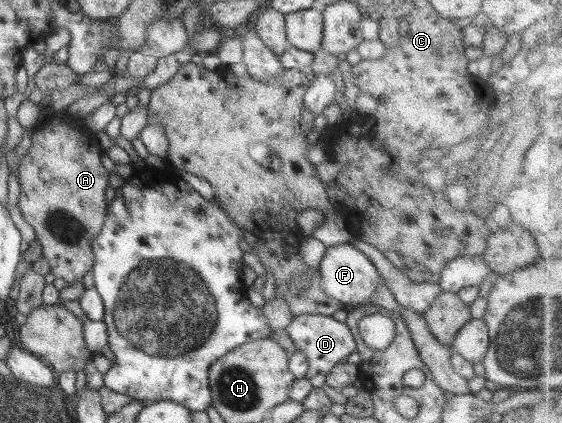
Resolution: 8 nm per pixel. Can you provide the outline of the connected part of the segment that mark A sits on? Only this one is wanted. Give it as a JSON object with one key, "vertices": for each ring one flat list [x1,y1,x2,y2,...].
{"vertices":[[47,108,47,117,31,134,33,142,28,153,19,161,18,179,20,182,20,200,18,207,22,211,24,220,34,229,35,240,42,247,42,255,50,264,50,272,55,278,62,278,70,286,82,282,87,272,93,268,94,254,92,240,94,240,104,226,106,218,105,192,109,185,109,172,100,161,103,151,91,130,80,126,77,118,64,113,53,112]]}

